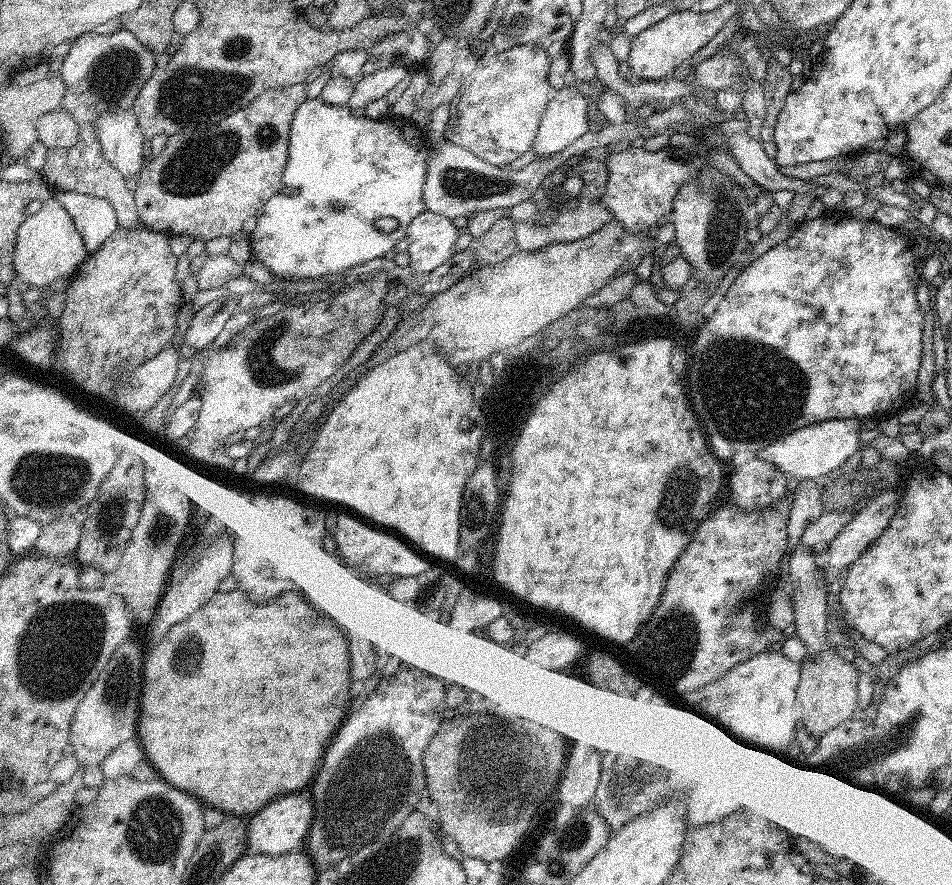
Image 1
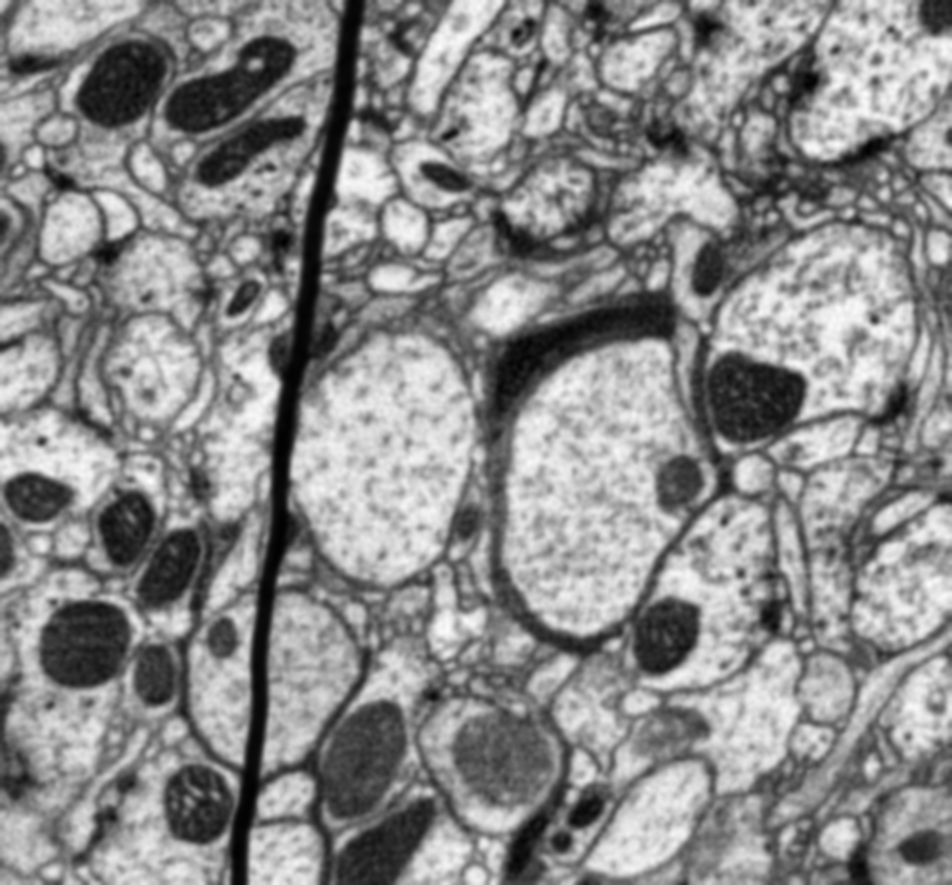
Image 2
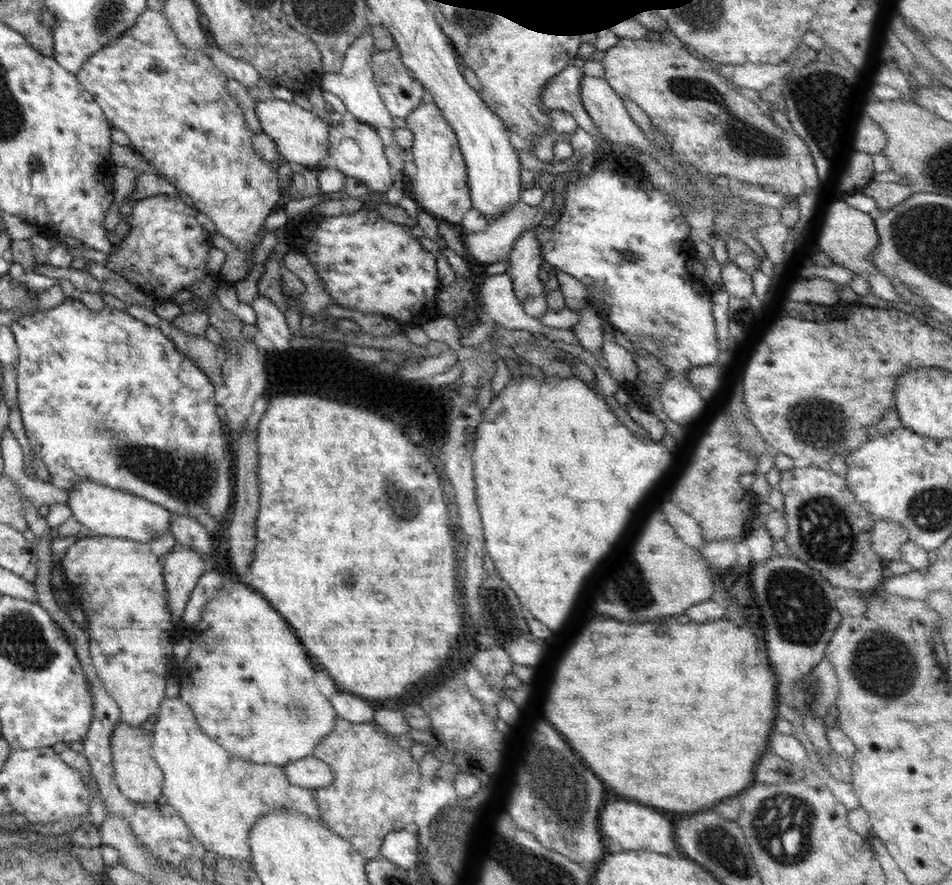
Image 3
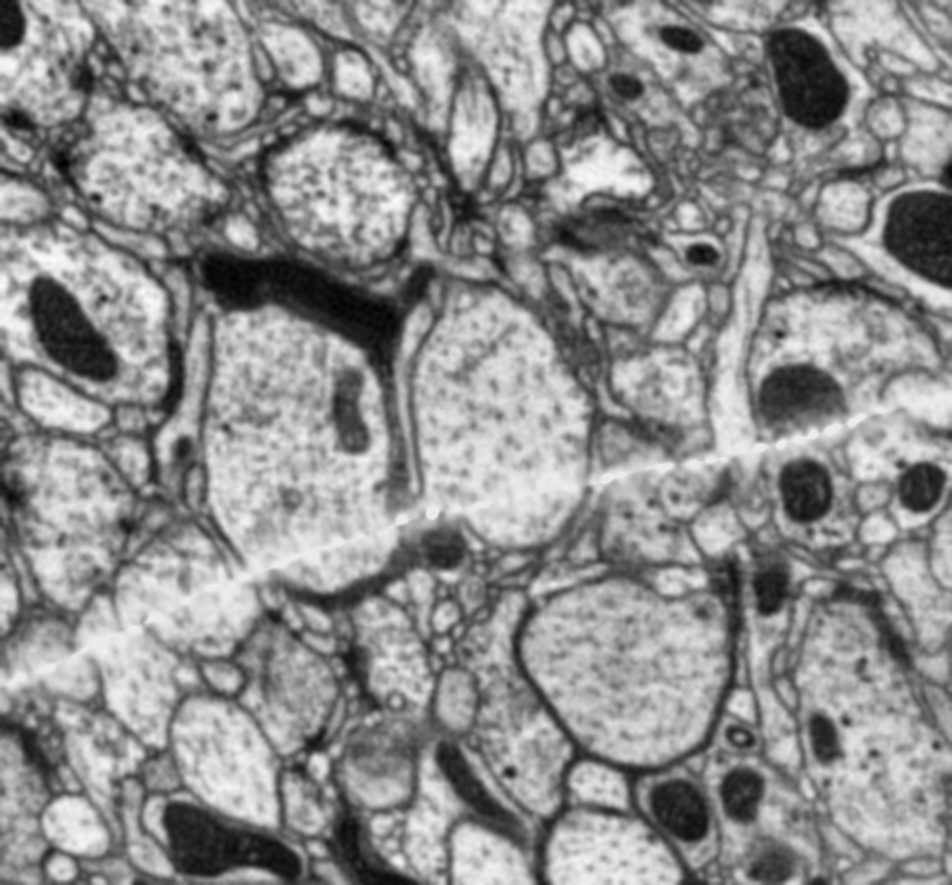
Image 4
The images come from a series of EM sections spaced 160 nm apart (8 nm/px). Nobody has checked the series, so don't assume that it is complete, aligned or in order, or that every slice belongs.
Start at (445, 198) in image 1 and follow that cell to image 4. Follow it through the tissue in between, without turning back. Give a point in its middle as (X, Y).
(541, 162)

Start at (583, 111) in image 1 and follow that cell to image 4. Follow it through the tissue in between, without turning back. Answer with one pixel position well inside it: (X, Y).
(352, 79)

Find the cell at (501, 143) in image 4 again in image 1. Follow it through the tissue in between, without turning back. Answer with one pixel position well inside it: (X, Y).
(431, 237)

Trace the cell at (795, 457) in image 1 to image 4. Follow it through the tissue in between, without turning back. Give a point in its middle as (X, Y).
(56, 407)

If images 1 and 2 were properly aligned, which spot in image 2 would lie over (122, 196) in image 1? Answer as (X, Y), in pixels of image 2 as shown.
(141, 194)

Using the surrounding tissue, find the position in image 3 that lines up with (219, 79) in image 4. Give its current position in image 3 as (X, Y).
(232, 160)

